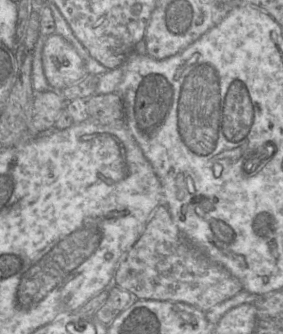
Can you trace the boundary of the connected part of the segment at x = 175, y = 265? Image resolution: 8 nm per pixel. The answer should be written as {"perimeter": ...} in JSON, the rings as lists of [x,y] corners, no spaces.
{"perimeter":[[[164,203],[155,209],[139,239],[120,260],[114,273],[114,284],[128,291],[134,299],[179,301],[203,312],[233,297],[243,289],[241,282],[234,275],[211,260],[182,234]]]}

